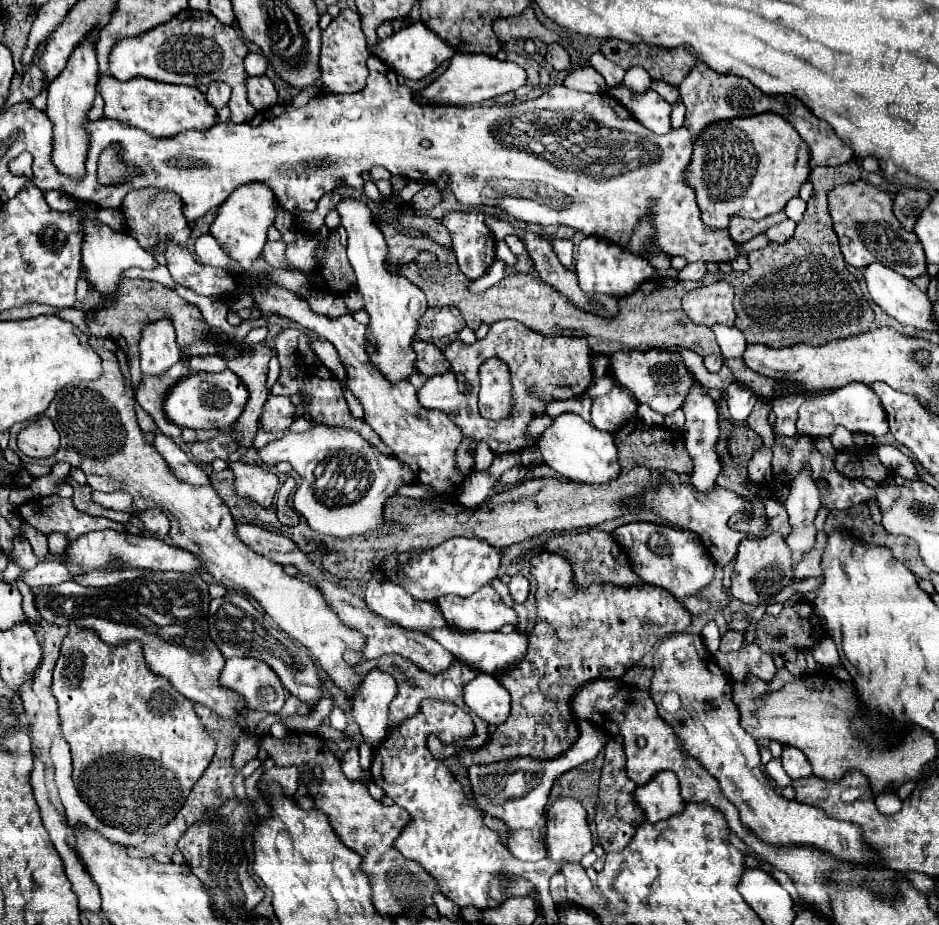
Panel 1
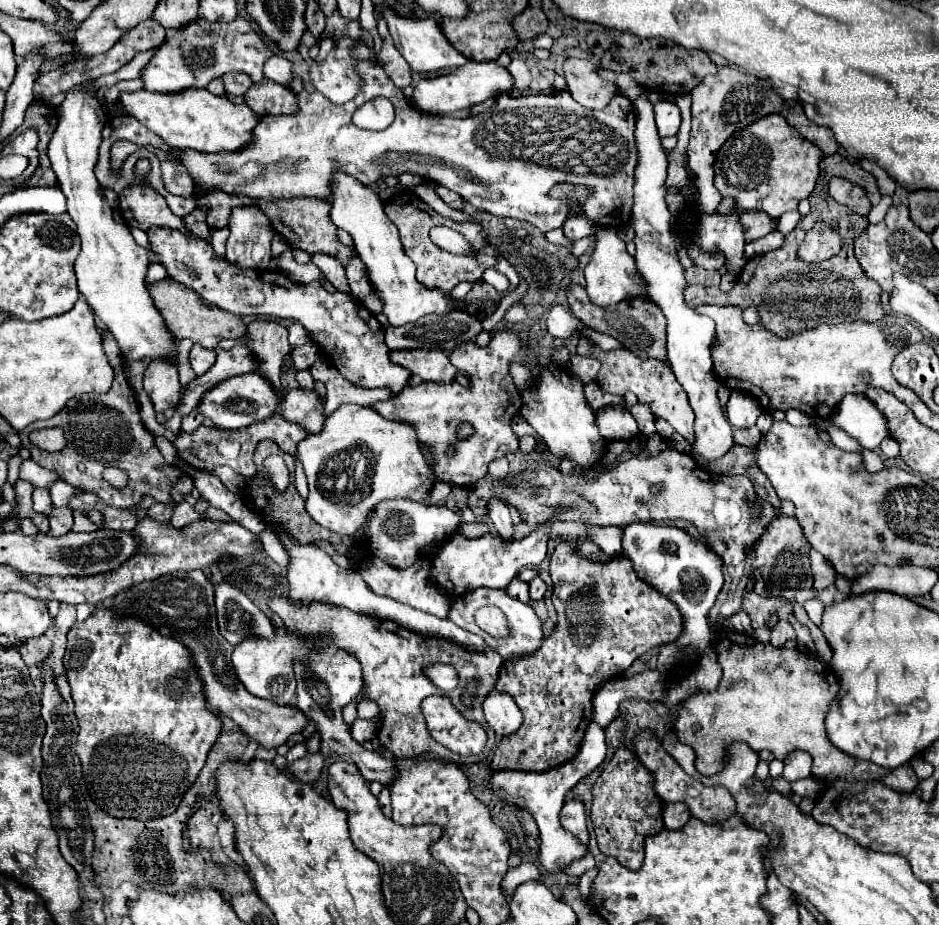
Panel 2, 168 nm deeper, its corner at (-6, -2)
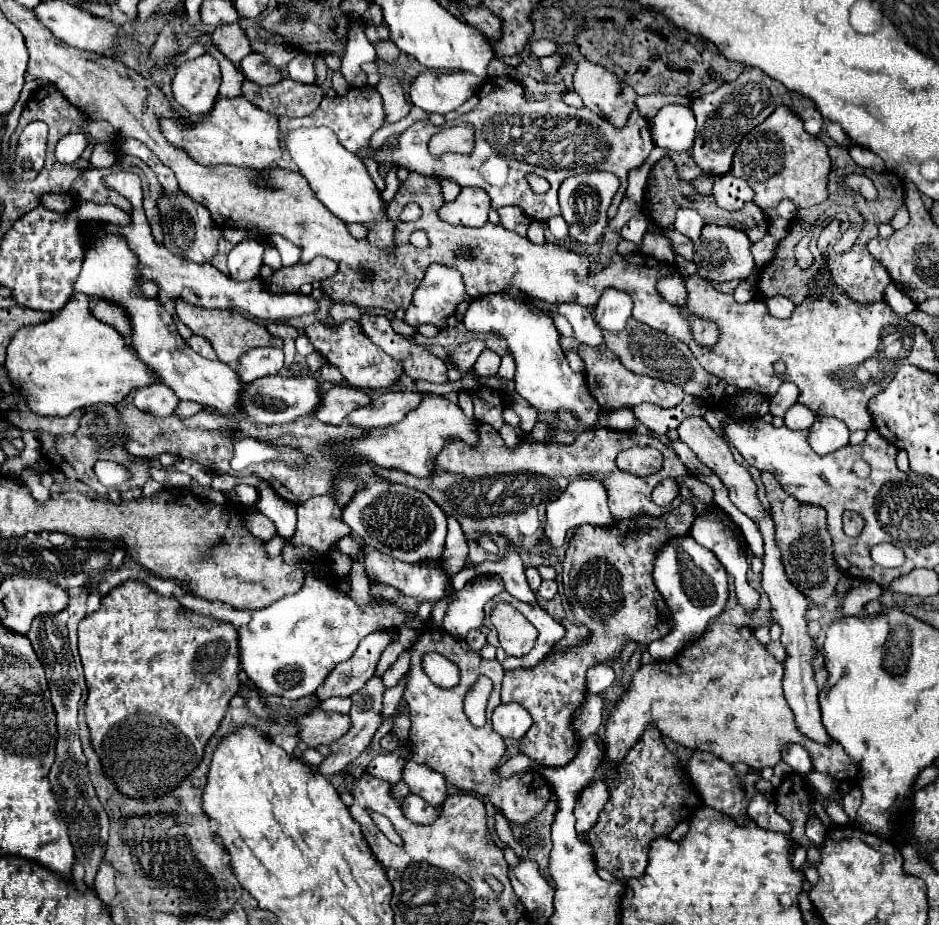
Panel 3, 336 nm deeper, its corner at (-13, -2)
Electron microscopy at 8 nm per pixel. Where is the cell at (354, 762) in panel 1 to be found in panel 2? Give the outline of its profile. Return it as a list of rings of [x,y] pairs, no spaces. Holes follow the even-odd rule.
[[[373,717],[373,719],[357,719],[353,725],[351,725],[351,735],[357,743],[363,743],[367,739],[373,739],[379,731],[379,719]]]

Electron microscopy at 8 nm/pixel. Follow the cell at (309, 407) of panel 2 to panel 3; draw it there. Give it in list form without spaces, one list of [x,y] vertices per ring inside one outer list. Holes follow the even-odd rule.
[[[334,385],[330,391],[322,393],[320,405],[312,413],[318,421],[330,423],[330,425],[340,425],[342,419],[352,413],[358,407],[364,407],[370,403],[370,397],[354,387],[342,387]]]

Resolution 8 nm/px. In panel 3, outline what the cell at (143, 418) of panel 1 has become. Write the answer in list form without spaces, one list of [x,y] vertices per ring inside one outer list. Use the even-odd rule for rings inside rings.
[[[176,299],[176,317],[192,329],[194,335],[200,335],[204,339],[208,339],[212,345],[214,345],[214,351],[218,355],[218,359],[222,363],[232,363],[236,361],[246,349],[252,349],[252,347],[282,347],[280,339],[272,337],[266,327],[258,325],[256,321],[236,313],[236,311],[220,311],[220,309],[204,309],[204,307],[196,307],[196,305],[190,305],[188,301],[184,299]]]

